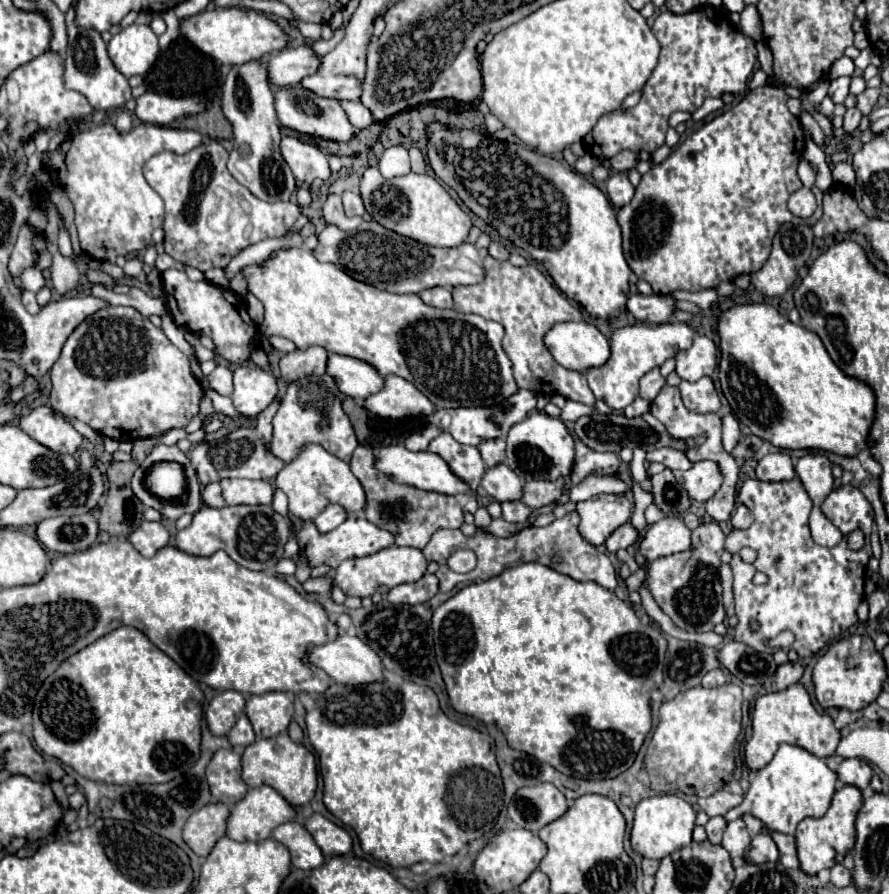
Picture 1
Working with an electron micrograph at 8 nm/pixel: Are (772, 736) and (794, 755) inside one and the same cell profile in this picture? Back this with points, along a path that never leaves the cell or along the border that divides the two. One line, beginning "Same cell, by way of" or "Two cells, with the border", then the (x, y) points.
Two cells, with the border (753, 773), (767, 766), (782, 744), (800, 746), (800, 748), (804, 748), (810, 754), (825, 759)

